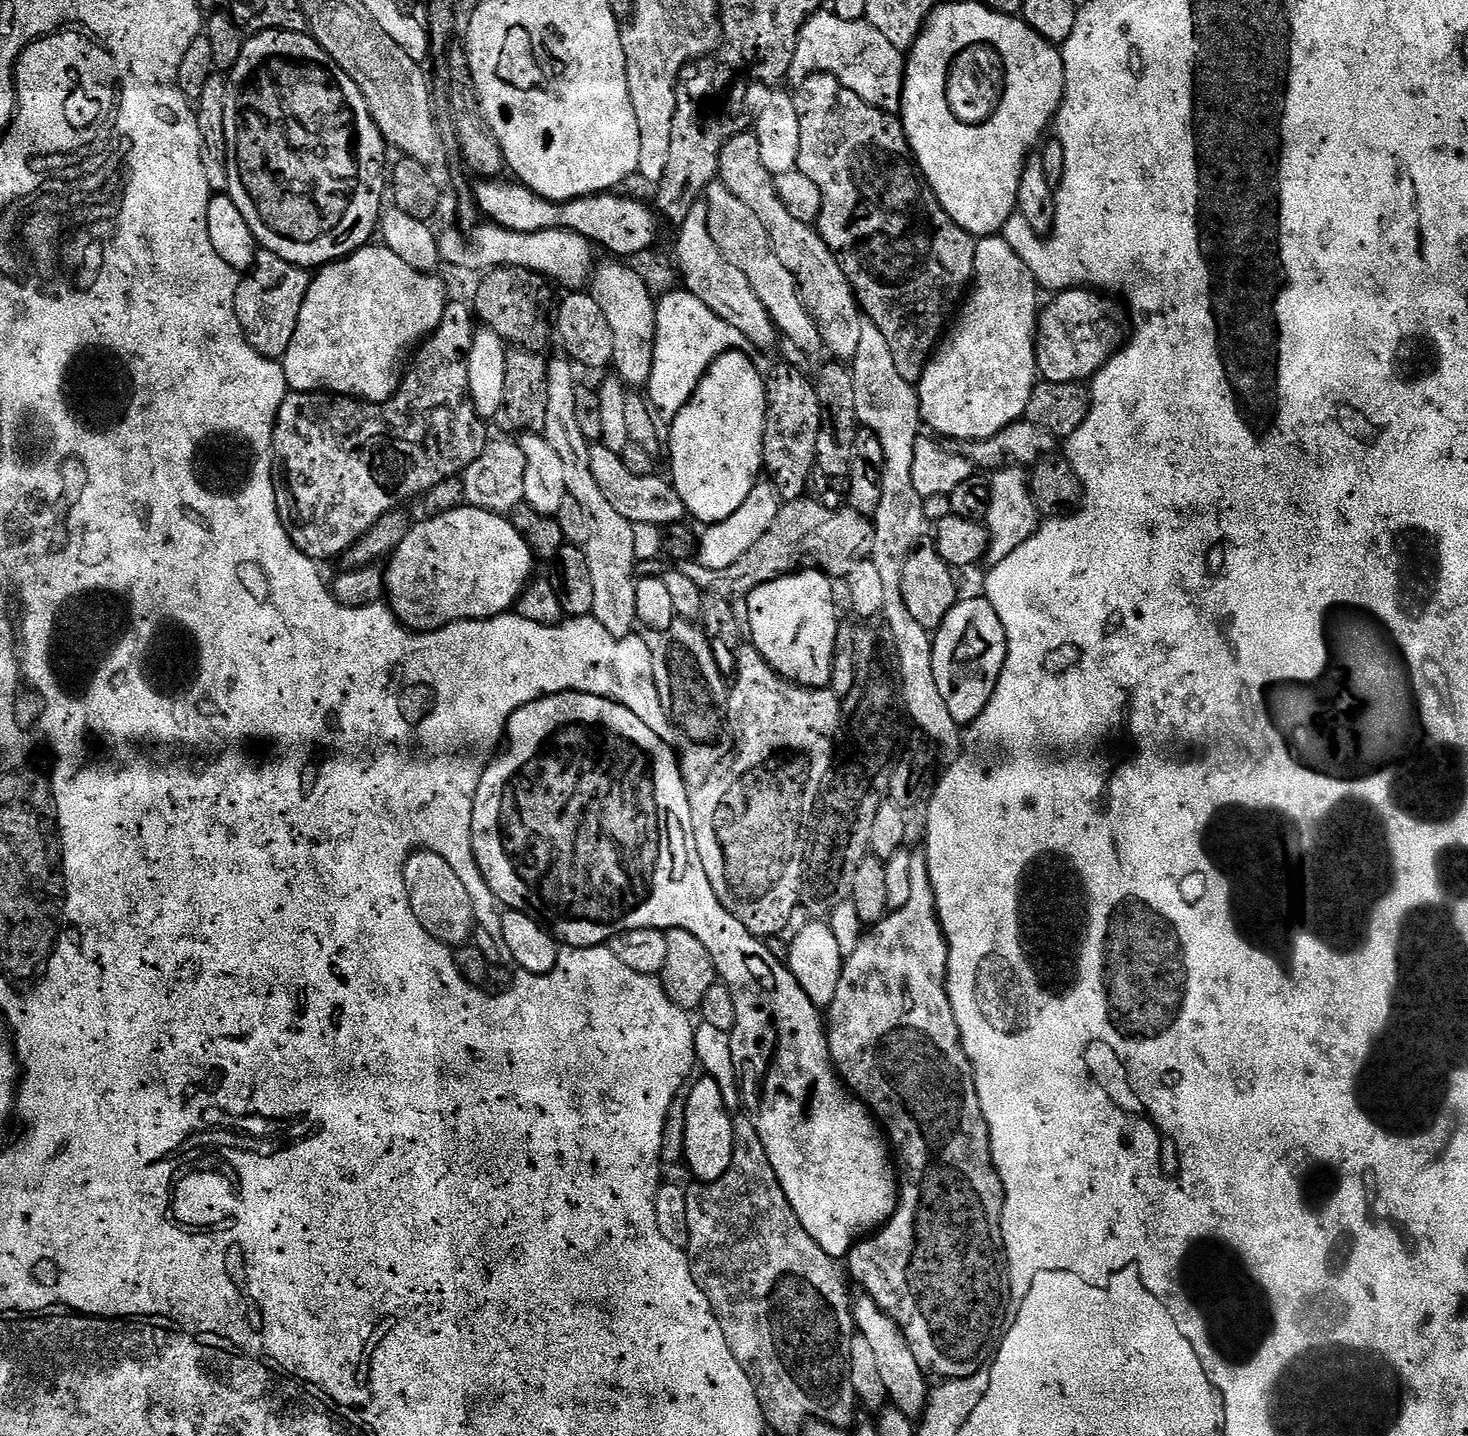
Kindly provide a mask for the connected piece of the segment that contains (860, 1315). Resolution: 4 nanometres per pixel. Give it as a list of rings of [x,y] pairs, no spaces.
[[[860,1294],[860,1297],[855,1297],[852,1306],[852,1318],[859,1335],[866,1337],[874,1349],[882,1386],[886,1386],[891,1405],[907,1416],[923,1417],[924,1410],[928,1407],[930,1384],[924,1381],[925,1369],[918,1366],[918,1358],[914,1358],[914,1350],[910,1350],[910,1342],[904,1337],[904,1332],[894,1317],[881,1310],[871,1296]]]

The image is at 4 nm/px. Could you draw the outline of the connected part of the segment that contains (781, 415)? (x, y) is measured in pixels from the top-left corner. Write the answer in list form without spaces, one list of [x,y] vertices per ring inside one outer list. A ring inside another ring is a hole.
[[[778,364],[772,373],[767,373],[764,386],[768,395],[768,413],[764,423],[762,464],[766,472],[768,468],[775,487],[785,497],[800,498],[805,495],[804,487],[816,468],[816,447],[824,411],[816,393],[813,377],[792,364]]]

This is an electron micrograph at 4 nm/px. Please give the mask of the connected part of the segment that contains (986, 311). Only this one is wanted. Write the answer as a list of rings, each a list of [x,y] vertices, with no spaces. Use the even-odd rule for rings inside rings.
[[[1003,235],[986,236],[976,240],[976,257],[974,258],[974,283],[970,288],[970,295],[963,301],[954,323],[947,329],[946,335],[939,341],[938,347],[932,353],[932,359],[928,361],[924,368],[924,376],[918,385],[918,395],[920,397],[920,414],[925,421],[932,423],[931,431],[939,437],[954,436],[963,442],[973,440],[985,440],[990,436],[996,436],[1008,424],[1015,424],[1028,411],[1028,403],[1032,397],[1032,389],[1038,383],[1038,373],[1036,371],[1036,321],[1038,319],[1038,304],[1036,308],[1036,289],[1038,283],[1027,268],[1025,262],[1020,257],[1020,252],[1015,252],[1004,240]]]

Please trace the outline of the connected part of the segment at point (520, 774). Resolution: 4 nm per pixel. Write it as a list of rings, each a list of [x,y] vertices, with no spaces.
[[[555,692],[552,696],[541,696],[539,700],[523,704],[508,720],[506,740],[507,736],[508,745],[505,746],[504,752],[497,751],[485,767],[478,782],[472,811],[474,854],[493,897],[497,901],[501,900],[505,909],[519,908],[542,918],[543,923],[565,945],[573,948],[600,946],[611,941],[617,932],[639,928],[681,928],[694,934],[694,938],[698,938],[702,946],[706,946],[712,965],[716,967],[717,977],[728,987],[734,998],[736,1021],[730,1035],[732,1056],[737,1062],[738,1080],[742,1085],[742,1104],[744,1100],[745,1106],[748,1107],[745,1108],[747,1115],[751,1116],[752,1124],[758,1130],[762,1146],[770,1158],[770,1166],[774,1166],[774,1174],[794,1214],[798,1214],[798,1222],[806,1226],[806,1234],[810,1234],[810,1238],[814,1238],[814,1242],[818,1242],[818,1246],[822,1246],[828,1256],[847,1257],[853,1244],[875,1233],[896,1213],[898,1172],[890,1155],[889,1141],[868,1105],[850,1094],[849,1089],[842,1083],[828,1049],[828,1033],[821,1009],[817,1008],[814,1002],[810,1002],[810,998],[788,969],[787,963],[781,957],[779,960],[764,945],[767,943],[761,937],[746,930],[746,926],[742,926],[742,922],[738,922],[738,918],[734,918],[734,914],[730,914],[730,910],[722,906],[718,894],[714,894],[714,886],[710,886],[710,878],[706,878],[706,870],[702,870],[702,858],[698,858],[698,842],[694,842],[690,810],[690,789],[680,773],[680,761],[673,745],[662,742],[662,738],[658,738],[658,734],[654,734],[654,730],[650,730],[650,726],[646,726],[646,722],[642,722],[642,718],[638,718],[638,714],[631,712],[626,705],[610,700],[607,696],[595,696],[589,692]]]

